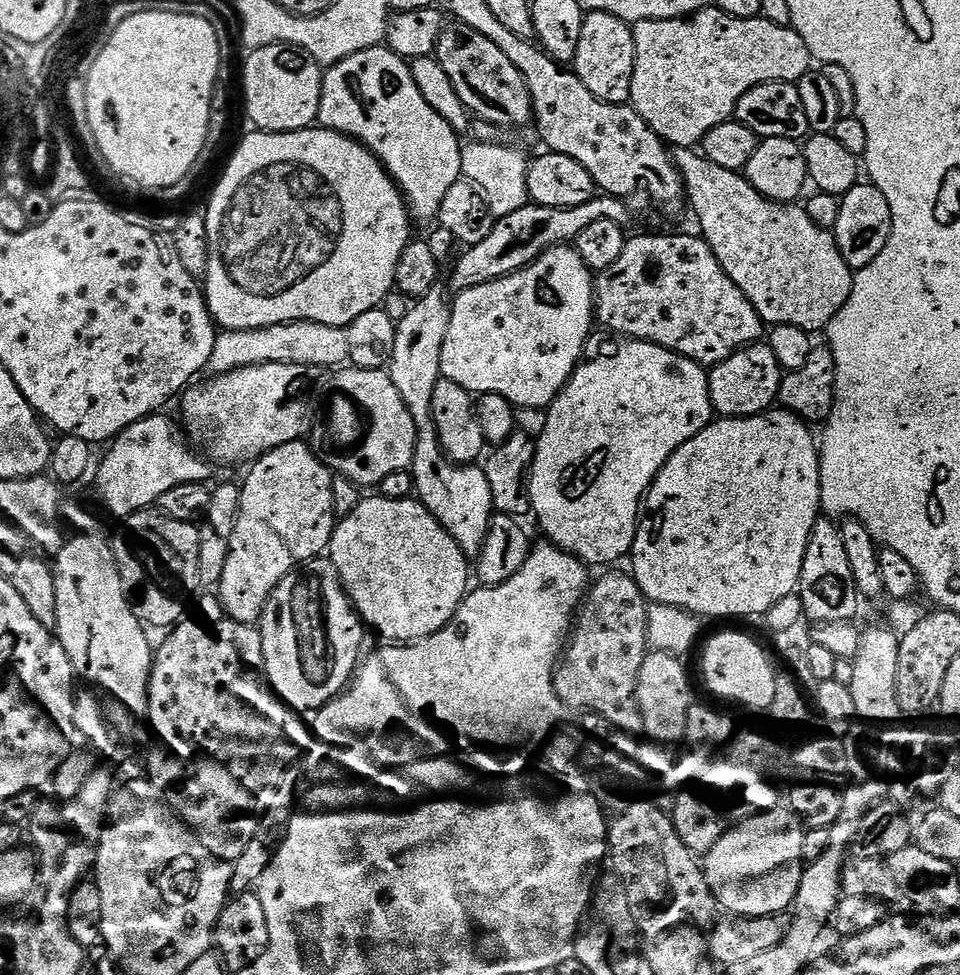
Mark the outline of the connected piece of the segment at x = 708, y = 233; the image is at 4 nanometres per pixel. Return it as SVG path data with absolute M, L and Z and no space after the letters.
M695 147L676 148L672 152L672 161L684 178L690 212L692 208L700 223L699 235L708 243L710 250L714 250L714 258L718 258L722 270L726 270L734 286L746 294L765 325L789 324L816 334L820 327L821 331L831 324L838 310L842 310L850 298L854 275L854 269L846 262L846 258L842 258L842 250L838 250L835 235L814 223L807 207L796 202L780 204L766 198L748 180L747 175L722 170L722 166L707 160Z

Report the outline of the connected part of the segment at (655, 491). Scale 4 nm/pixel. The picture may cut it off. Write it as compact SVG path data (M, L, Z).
M769 410L762 412L758 416L738 416L735 418L720 418L715 422L708 424L698 433L694 438L690 438L690 442L686 442L678 451L670 457L662 466L662 470L656 475L656 480L648 490L648 495L642 505L642 515L640 518L640 526L636 530L636 537L634 538L634 546L630 553L630 561L632 560L632 568L630 567L630 574L636 580L636 585L644 591L645 597L652 604L673 604L674 607L682 609L684 612L690 612L697 618L703 616L760 616L771 612L779 600L793 595L797 591L800 583L800 575L802 574L802 562L806 554L806 542L810 538L810 530L814 526L814 522L821 515L822 509L820 507L820 454L818 451L818 440L814 435L812 437L813 429L809 427L805 421L800 417L795 416L792 412L785 412L783 410Z

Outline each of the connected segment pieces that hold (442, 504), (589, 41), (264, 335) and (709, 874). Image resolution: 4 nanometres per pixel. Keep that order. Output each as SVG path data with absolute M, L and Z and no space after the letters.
M435 286L430 291L417 299L412 309L406 314L406 318L396 321L396 333L394 334L394 354L387 366L387 374L394 382L398 394L402 394L402 402L410 410L410 418L414 418L416 427L416 445L414 446L414 458L412 459L411 473L415 495L421 504L434 514L434 518L458 542L462 554L469 558L479 556L486 540L488 527L494 515L492 507L492 495L490 494L490 482L486 482L486 474L483 467L470 464L456 464L442 450L440 439L434 426L432 417L432 403L434 402L434 386L442 378L440 367L442 366L442 346L446 342L446 330L450 326L452 317L452 305L447 291L443 292L440 286Z
M589 12L582 26L582 38L578 38L578 50L574 61L576 77L598 98L607 104L628 104L632 99L632 79L636 47L632 28L614 14Z
M296 320L292 324L275 324L269 328L255 328L249 332L221 331L214 342L214 354L210 354L208 368L216 374L233 372L255 364L301 364L310 370L332 370L343 365L349 354L344 329L309 320Z
M781 806L772 812L757 812L735 824L725 836L718 838L714 846L703 857L702 867L706 882L714 894L717 905L732 916L774 916L784 914L793 907L798 894L802 871L802 842L805 825L799 816Z

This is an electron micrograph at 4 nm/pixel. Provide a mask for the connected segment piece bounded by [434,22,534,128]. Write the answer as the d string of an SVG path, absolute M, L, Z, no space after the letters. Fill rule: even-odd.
M452 22L442 30L434 55L442 70L450 74L458 98L462 98L464 107L473 117L481 116L486 123L497 124L500 128L520 128L533 123L530 90L518 66L514 66L490 38L478 34L478 30L470 26Z

